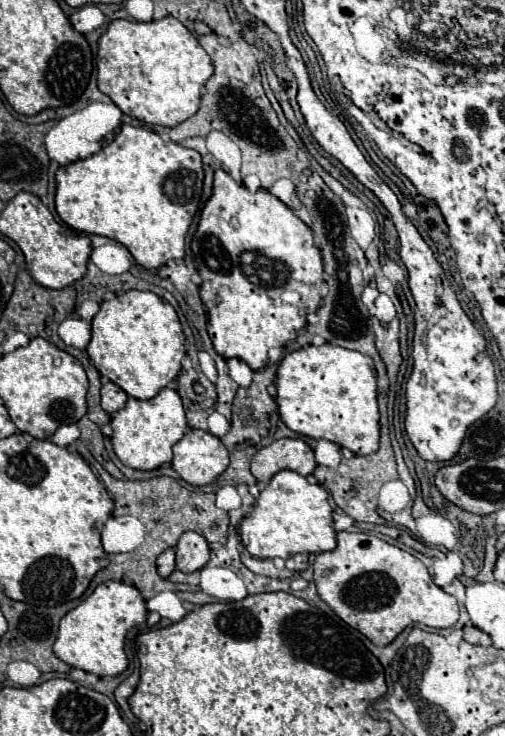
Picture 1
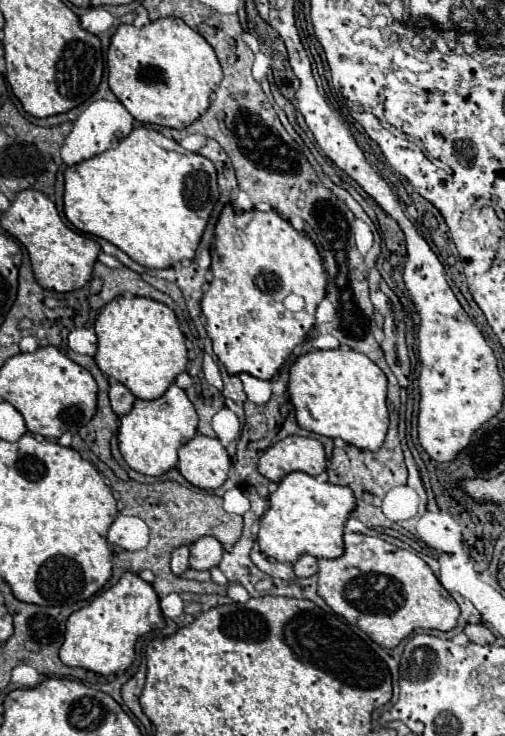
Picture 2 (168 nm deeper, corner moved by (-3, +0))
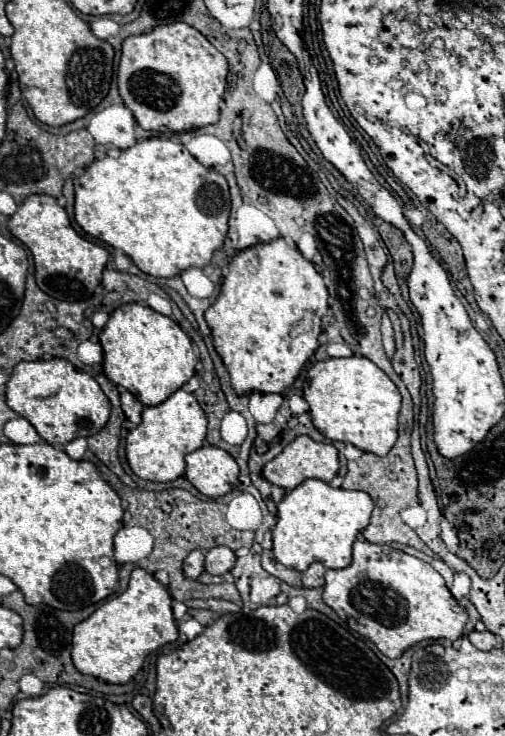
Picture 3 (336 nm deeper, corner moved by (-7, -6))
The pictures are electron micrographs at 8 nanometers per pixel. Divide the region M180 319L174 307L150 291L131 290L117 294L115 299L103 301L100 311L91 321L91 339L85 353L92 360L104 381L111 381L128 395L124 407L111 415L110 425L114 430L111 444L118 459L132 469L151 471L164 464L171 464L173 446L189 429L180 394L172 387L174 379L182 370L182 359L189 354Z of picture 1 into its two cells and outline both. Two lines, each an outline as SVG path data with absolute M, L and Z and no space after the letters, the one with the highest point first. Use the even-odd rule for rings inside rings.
M131 290L117 294L115 299L103 301L100 311L91 321L91 339L85 353L92 360L104 381L111 381L130 397L140 400L152 399L158 392L172 386L182 370L182 359L189 354L180 319L174 307L150 291Z
M166 387L152 399L140 400L128 396L124 407L111 415L109 423L114 430L111 444L118 459L132 469L151 471L164 464L171 464L173 446L189 429L180 394L172 387Z

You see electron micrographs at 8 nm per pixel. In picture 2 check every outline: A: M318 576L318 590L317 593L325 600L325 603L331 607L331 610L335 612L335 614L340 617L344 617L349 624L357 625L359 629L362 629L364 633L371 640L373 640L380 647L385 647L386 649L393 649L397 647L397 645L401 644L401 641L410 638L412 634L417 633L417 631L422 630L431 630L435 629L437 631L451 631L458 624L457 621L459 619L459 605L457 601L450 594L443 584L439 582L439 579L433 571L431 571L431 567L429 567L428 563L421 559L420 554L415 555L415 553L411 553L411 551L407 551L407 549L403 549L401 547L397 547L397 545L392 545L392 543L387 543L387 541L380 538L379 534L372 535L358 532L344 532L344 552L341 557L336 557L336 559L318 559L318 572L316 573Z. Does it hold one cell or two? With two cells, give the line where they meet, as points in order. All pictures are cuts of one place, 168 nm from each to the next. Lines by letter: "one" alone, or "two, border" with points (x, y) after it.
A: one

